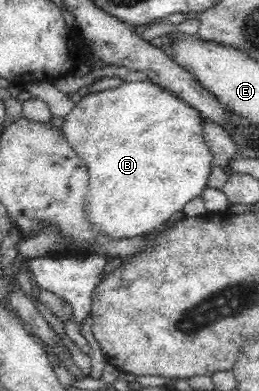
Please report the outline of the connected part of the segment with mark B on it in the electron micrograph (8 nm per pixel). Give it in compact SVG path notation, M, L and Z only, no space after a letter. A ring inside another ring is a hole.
M145 76L127 78L118 87L84 96L65 117L64 138L88 166L87 215L112 240L144 235L160 227L186 203L202 196L213 169L213 156L206 146L205 120L185 101L152 83Z

